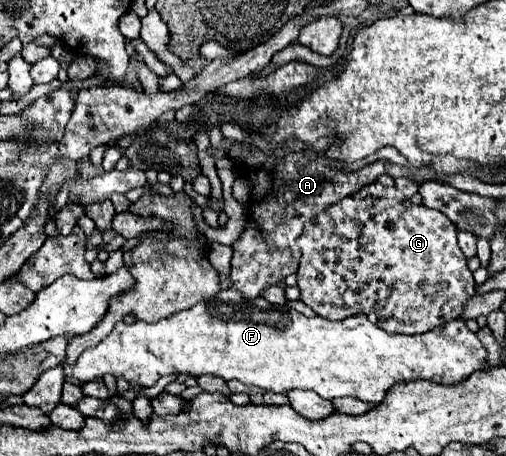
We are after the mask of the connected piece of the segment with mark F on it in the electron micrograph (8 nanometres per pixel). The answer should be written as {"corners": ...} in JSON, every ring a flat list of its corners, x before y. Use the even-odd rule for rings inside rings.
{"corners":[[233,287,223,289,211,301,201,301,199,305,193,305,191,309,179,311,157,323,135,321,127,325,119,321,99,345,85,349,75,365,65,363,65,349,69,341,71,337,55,337,53,341,45,341,41,347,25,349,23,353,39,353,39,349,47,349,49,357,43,361,41,371,55,365,65,365,65,375,75,377,83,383,109,373,113,377,125,377,129,383,151,387,157,383,159,377,171,373,187,373,193,377,209,373,225,381,237,379,245,385,255,385,275,393,285,393,291,389,307,389,319,393,323,399,329,401,337,397,355,397,371,405,379,405,385,393,397,383,409,383,413,379,453,383,453,381,463,381,475,371,483,371,487,365,485,347,481,345,477,335,467,329,465,321,459,319,453,319,445,323,445,327,427,331,423,335,401,335,379,329,363,313,335,323,319,315,309,319,287,305,271,305,263,297,245,299]]}

